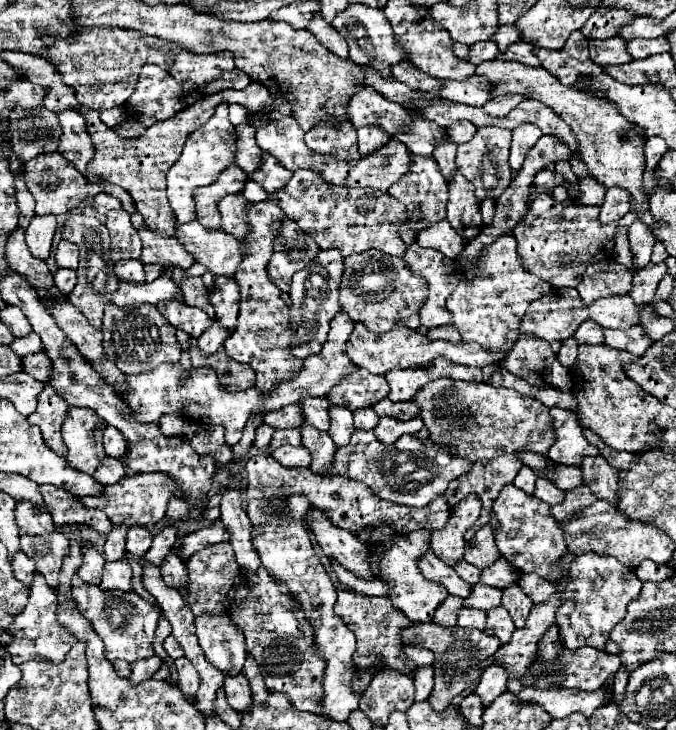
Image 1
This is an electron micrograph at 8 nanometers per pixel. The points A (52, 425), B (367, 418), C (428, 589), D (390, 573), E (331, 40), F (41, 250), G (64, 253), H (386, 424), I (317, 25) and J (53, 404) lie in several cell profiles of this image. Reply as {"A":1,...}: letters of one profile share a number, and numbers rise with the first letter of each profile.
{"A":1,"B":2,"C":3,"D":3,"E":4,"F":5,"G":6,"H":7,"I":4,"J":1}

